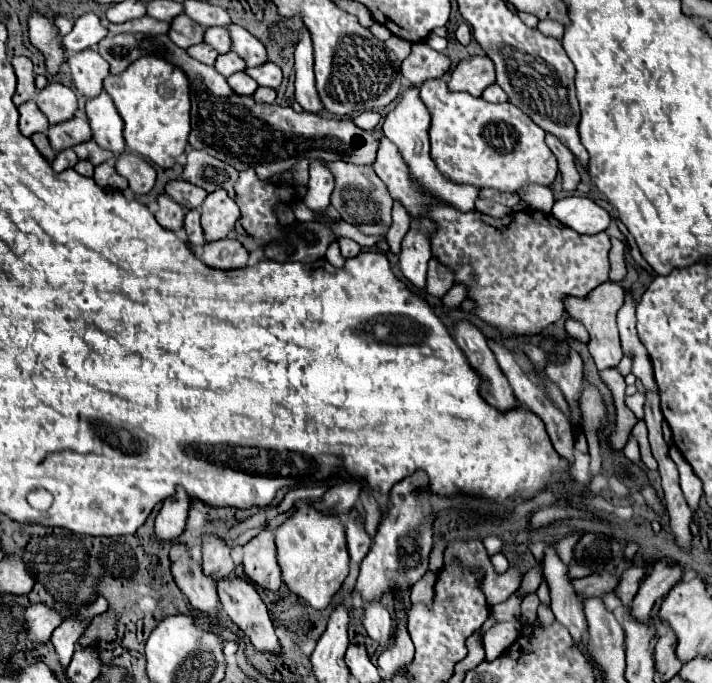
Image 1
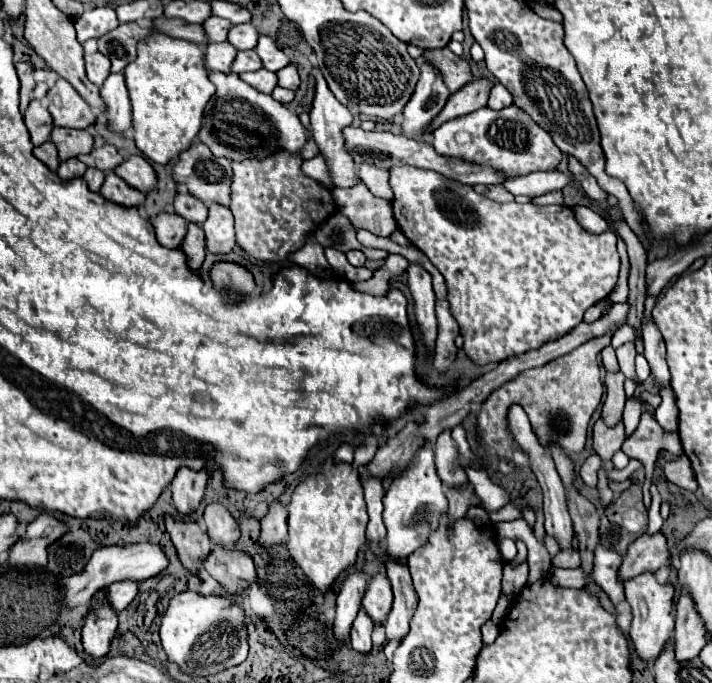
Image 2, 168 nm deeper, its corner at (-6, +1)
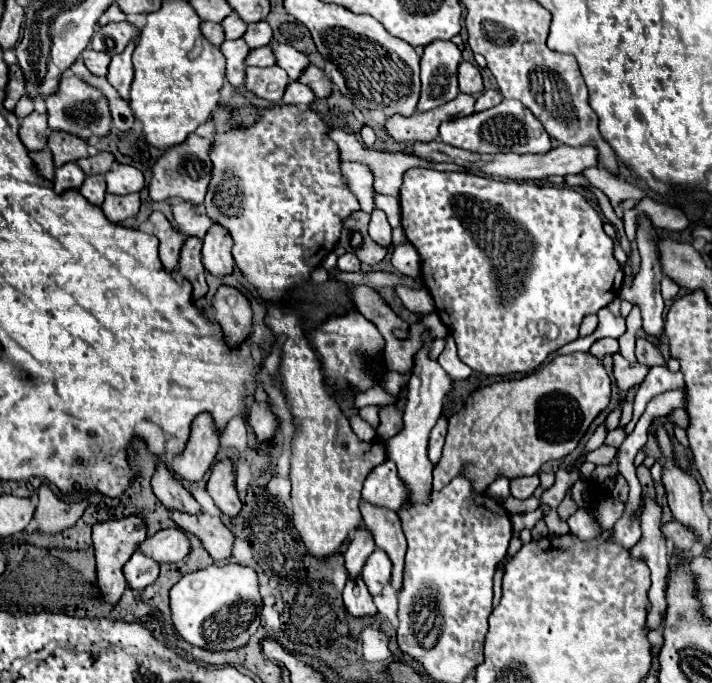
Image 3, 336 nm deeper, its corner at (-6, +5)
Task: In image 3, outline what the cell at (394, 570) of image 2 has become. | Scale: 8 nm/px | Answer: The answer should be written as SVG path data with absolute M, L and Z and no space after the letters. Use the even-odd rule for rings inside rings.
M362 499L360 513L364 519L364 525L372 531L376 547L384 549L394 565L392 569L392 585L396 591L400 591L402 573L404 573L404 555L406 555L406 539L400 529L400 517L396 511L390 511L380 505L372 505Z

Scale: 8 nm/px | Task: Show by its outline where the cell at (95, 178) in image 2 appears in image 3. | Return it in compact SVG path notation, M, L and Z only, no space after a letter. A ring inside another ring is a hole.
M90 175L86 177L86 181L82 183L82 187L78 189L84 197L88 197L88 201L92 205L102 205L104 195L106 195L106 187L104 187L104 179L102 175Z

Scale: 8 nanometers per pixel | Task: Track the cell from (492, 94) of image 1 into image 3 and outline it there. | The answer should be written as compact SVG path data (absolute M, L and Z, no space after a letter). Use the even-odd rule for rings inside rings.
M484 91L484 93L478 95L474 111L486 111L486 109L490 109L490 107L496 107L500 101L502 101L500 91Z

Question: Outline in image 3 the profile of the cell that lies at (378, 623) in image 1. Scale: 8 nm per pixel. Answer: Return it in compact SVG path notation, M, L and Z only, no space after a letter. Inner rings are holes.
M376 549L368 557L368 561L366 561L364 569L362 569L362 579L364 579L364 583L366 583L366 587L370 589L372 595L380 595L382 593L382 587L390 579L390 571L392 571L392 563L390 563L388 555L384 551Z

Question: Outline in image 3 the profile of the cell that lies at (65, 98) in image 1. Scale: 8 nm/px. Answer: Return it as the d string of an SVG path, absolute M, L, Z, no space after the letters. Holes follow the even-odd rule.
M64 75L60 81L58 91L46 99L48 107L48 127L52 131L64 131L76 135L84 141L94 137L106 137L112 131L112 115L108 107L108 99L102 91L90 87L84 79L76 75Z

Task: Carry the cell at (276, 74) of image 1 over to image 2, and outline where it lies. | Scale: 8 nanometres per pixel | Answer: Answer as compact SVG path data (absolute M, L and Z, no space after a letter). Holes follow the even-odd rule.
M286 65L284 69L280 69L276 73L276 77L278 77L278 85L280 87L286 87L286 89L296 91L298 85L300 85L300 77L298 77L298 71L296 71L294 65Z

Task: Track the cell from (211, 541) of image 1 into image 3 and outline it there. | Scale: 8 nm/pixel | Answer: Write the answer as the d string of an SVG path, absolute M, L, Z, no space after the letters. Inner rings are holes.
M222 459L222 461L214 463L206 487L208 487L214 503L218 505L218 509L224 515L236 517L240 513L242 503L240 503L240 497L238 497L238 491L236 491L230 459Z

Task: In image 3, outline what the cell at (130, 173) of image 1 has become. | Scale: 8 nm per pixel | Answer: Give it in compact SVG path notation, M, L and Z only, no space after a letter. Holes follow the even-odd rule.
M118 165L114 171L104 175L104 181L108 181L106 191L112 195L128 195L144 187L144 175L132 165Z

